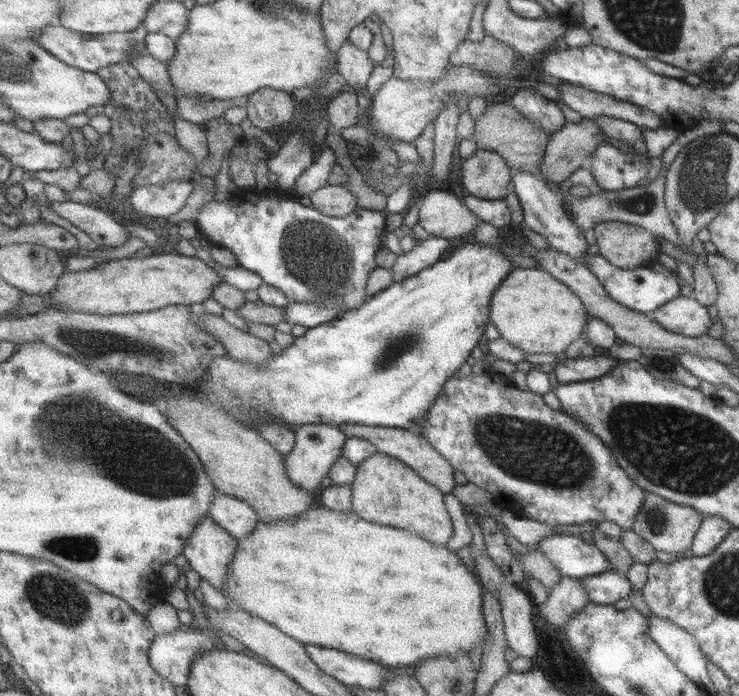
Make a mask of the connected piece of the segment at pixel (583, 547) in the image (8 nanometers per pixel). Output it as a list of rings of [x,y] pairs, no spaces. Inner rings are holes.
[[[556,533],[542,538],[536,545],[558,569],[561,578],[579,579],[611,570],[607,558],[587,536]]]

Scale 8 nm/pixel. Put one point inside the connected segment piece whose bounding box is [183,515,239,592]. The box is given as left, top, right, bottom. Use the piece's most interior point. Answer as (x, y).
(211, 549)

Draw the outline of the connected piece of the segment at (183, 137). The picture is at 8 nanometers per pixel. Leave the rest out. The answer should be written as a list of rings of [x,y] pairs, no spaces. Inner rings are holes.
[[[180,116],[175,120],[177,128],[177,137],[181,140],[181,144],[190,150],[192,156],[196,158],[198,163],[206,163],[210,158],[209,134],[205,126],[186,120]]]

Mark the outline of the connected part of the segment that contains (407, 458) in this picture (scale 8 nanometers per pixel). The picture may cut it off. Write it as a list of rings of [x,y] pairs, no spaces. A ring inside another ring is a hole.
[[[344,424],[344,426],[338,426],[338,428],[342,429],[350,437],[371,440],[379,448],[379,452],[399,458],[402,462],[406,462],[406,464],[414,467],[414,470],[417,470],[427,482],[433,483],[444,494],[452,493],[452,489],[456,488],[454,480],[455,468],[449,462],[449,459],[436,449],[426,435],[405,429],[368,426],[368,424]]]

